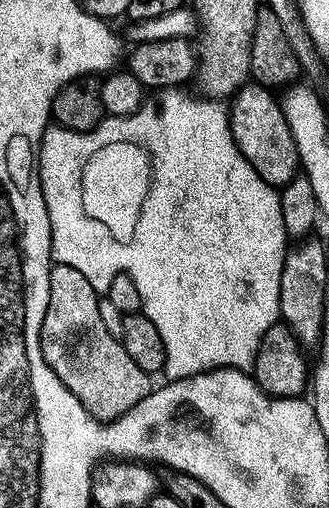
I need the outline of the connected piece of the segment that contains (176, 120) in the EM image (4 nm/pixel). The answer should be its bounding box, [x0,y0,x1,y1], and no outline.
[38,90,288,380]

